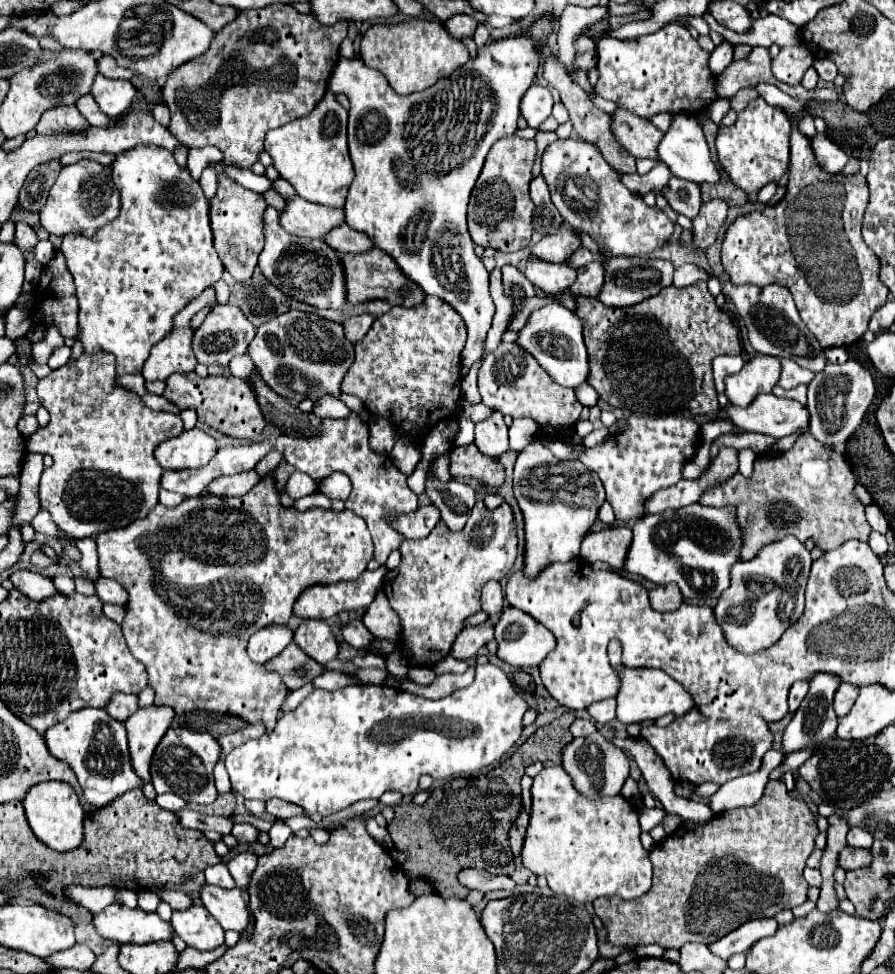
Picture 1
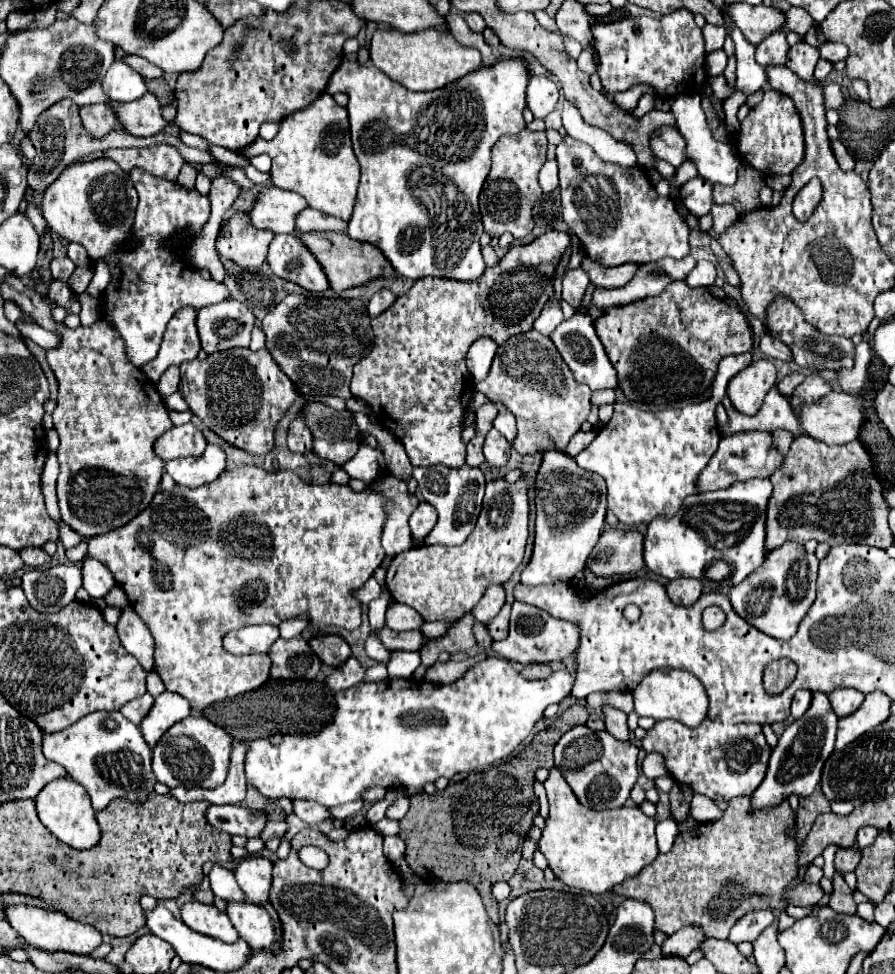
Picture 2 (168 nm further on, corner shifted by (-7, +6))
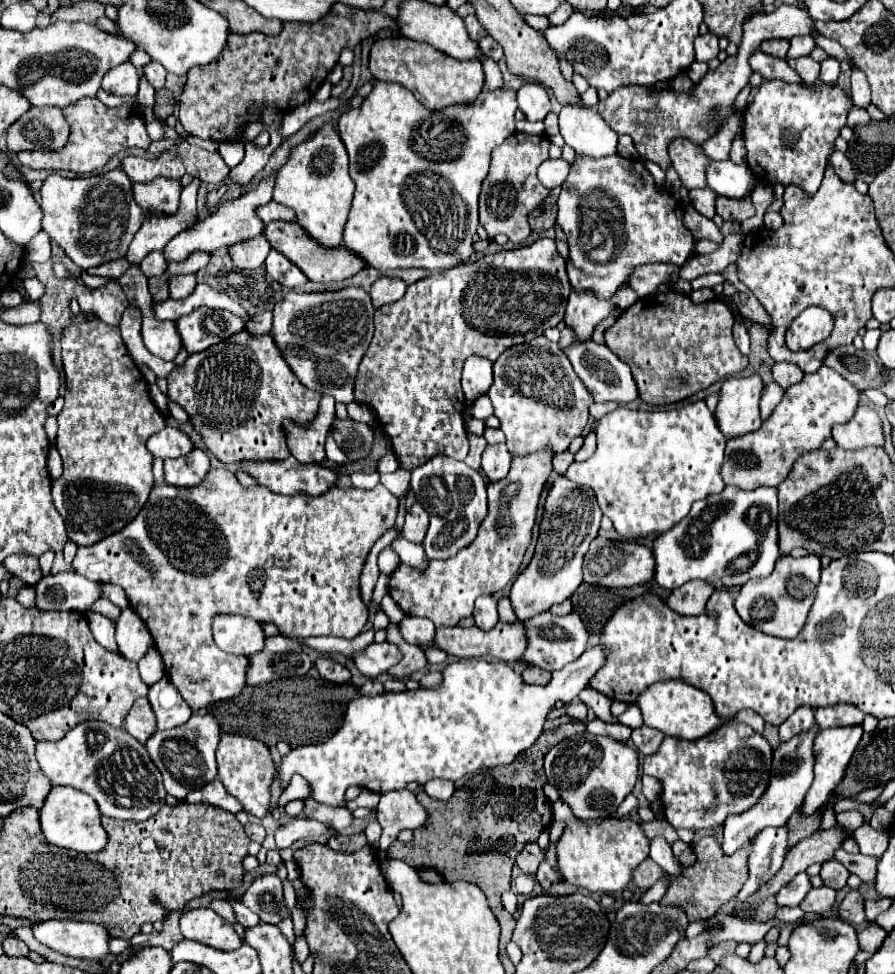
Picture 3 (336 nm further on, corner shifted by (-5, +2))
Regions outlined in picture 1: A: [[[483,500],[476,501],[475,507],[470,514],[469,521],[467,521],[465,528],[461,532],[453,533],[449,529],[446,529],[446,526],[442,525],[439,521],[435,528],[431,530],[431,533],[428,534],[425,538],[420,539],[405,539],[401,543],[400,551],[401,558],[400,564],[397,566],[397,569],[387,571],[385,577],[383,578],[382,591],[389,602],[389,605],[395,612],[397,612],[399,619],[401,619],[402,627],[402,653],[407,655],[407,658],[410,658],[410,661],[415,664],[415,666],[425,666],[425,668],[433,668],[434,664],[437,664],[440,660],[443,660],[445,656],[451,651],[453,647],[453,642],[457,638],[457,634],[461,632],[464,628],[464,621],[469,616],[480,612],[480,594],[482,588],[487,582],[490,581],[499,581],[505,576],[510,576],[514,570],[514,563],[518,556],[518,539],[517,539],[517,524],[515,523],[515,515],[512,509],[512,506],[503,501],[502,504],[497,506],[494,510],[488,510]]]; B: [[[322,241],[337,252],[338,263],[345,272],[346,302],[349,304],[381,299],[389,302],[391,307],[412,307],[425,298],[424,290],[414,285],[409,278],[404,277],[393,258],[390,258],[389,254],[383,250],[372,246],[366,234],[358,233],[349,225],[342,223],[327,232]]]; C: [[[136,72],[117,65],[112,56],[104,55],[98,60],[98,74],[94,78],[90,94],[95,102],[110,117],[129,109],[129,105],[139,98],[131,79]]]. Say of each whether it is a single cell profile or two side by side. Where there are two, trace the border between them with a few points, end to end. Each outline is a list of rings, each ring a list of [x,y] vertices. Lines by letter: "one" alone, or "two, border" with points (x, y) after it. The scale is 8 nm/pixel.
A: one
B: two, border (374, 247), (360, 252), (337, 252)
C: two, border (98, 73), (114, 78), (130, 81)

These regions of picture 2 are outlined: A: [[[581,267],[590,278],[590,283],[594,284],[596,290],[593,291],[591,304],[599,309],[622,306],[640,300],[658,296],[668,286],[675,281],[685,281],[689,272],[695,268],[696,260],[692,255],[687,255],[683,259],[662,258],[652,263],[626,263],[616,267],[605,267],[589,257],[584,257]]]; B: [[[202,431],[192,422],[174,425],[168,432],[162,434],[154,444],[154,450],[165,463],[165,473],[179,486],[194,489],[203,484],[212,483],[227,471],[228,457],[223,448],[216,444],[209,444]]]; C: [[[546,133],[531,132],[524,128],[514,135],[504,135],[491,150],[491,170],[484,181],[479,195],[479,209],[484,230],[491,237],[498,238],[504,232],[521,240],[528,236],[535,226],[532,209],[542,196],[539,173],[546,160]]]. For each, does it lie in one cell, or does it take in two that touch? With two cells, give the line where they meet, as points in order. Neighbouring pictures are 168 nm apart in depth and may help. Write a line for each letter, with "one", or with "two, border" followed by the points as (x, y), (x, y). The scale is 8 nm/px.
A: two, border (639, 265), (631, 278), (623, 286), (616, 288), (596, 287)
B: two, border (208, 443), (204, 451), (198, 456), (177, 457), (164, 462)
C: one

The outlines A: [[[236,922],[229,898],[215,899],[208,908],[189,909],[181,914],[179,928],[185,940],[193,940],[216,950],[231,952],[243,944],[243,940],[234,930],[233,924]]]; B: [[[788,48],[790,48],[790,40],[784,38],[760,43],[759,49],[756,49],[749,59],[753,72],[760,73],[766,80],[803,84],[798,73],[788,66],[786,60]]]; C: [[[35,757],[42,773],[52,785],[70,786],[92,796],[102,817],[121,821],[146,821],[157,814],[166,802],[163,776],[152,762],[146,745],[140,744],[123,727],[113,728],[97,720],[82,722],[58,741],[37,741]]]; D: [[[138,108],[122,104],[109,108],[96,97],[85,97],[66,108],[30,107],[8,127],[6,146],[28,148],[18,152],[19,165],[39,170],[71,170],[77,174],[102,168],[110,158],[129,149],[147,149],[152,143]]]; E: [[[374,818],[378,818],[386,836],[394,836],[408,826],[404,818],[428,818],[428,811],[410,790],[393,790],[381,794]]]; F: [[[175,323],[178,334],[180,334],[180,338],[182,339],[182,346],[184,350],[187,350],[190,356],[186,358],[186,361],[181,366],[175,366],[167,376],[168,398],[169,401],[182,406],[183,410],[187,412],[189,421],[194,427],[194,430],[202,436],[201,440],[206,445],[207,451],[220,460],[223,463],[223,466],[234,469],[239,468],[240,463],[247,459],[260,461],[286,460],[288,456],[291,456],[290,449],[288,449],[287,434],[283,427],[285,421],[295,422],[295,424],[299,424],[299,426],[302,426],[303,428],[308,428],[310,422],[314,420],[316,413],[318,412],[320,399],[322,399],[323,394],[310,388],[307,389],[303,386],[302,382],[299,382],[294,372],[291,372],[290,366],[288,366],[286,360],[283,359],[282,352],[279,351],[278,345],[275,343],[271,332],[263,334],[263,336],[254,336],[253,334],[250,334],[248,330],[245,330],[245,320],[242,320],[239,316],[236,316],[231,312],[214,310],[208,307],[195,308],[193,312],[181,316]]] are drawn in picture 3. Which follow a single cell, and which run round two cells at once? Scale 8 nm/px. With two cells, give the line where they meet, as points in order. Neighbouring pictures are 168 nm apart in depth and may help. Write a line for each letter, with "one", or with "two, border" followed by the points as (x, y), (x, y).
A: two, border (208, 907), (220, 916), (232, 925)
B: two, border (758, 49), (767, 54), (785, 59)
C: one
D: two, border (63, 109), (62, 113), (69, 126), (65, 144), (53, 150), (27, 150)
E: one
F: two, border (244, 329), (236, 331), (228, 338), (202, 351), (189, 354)

